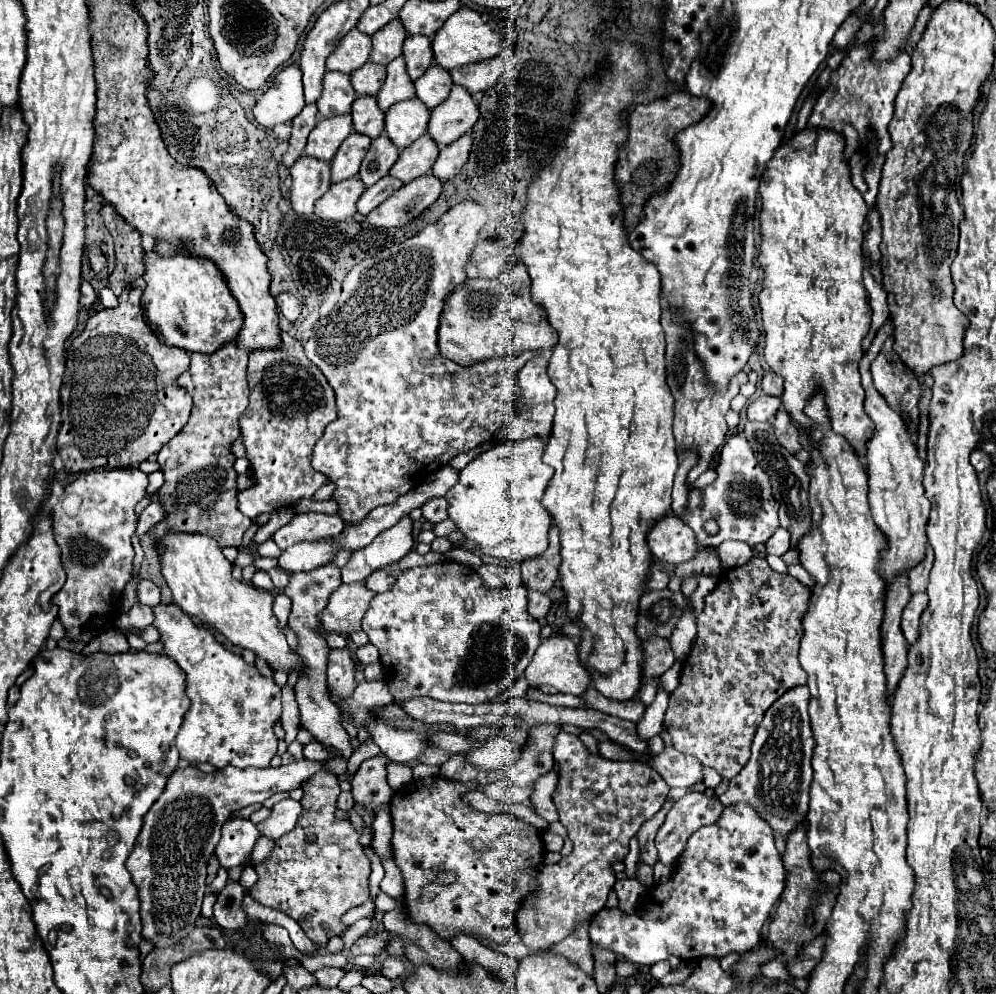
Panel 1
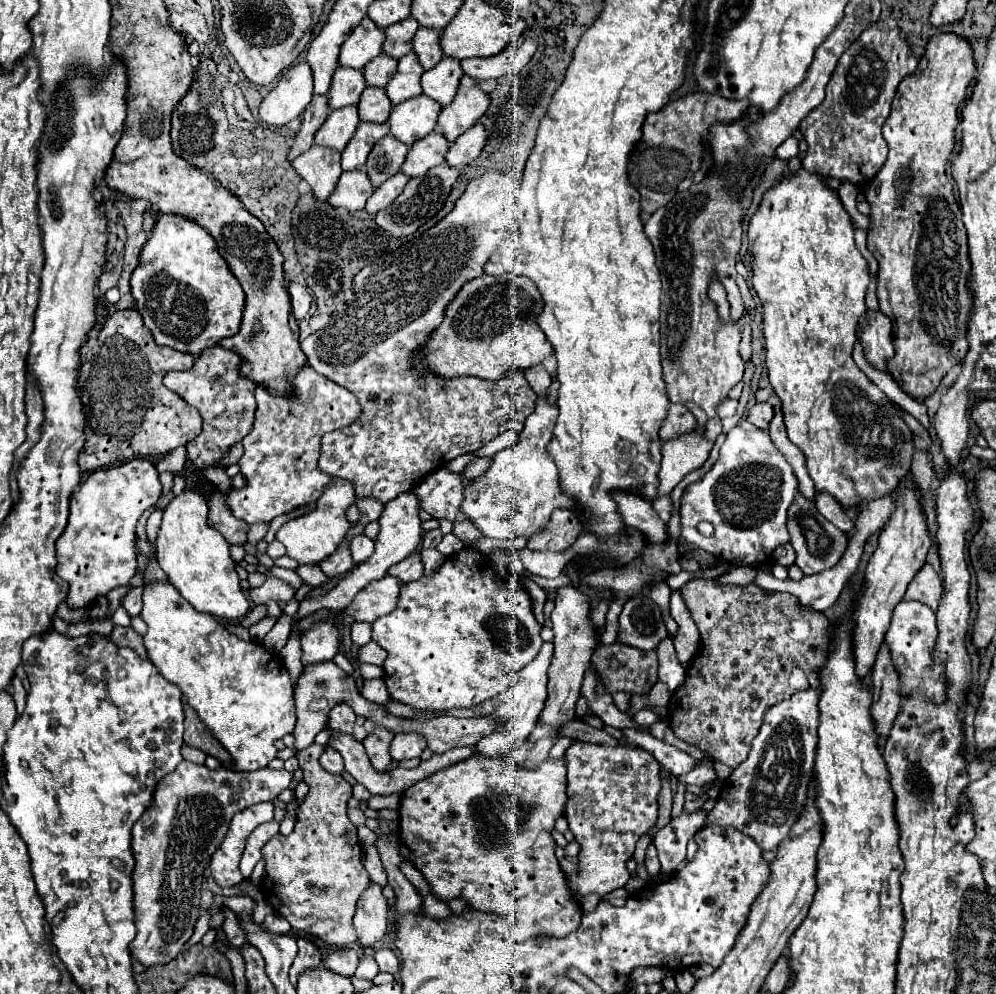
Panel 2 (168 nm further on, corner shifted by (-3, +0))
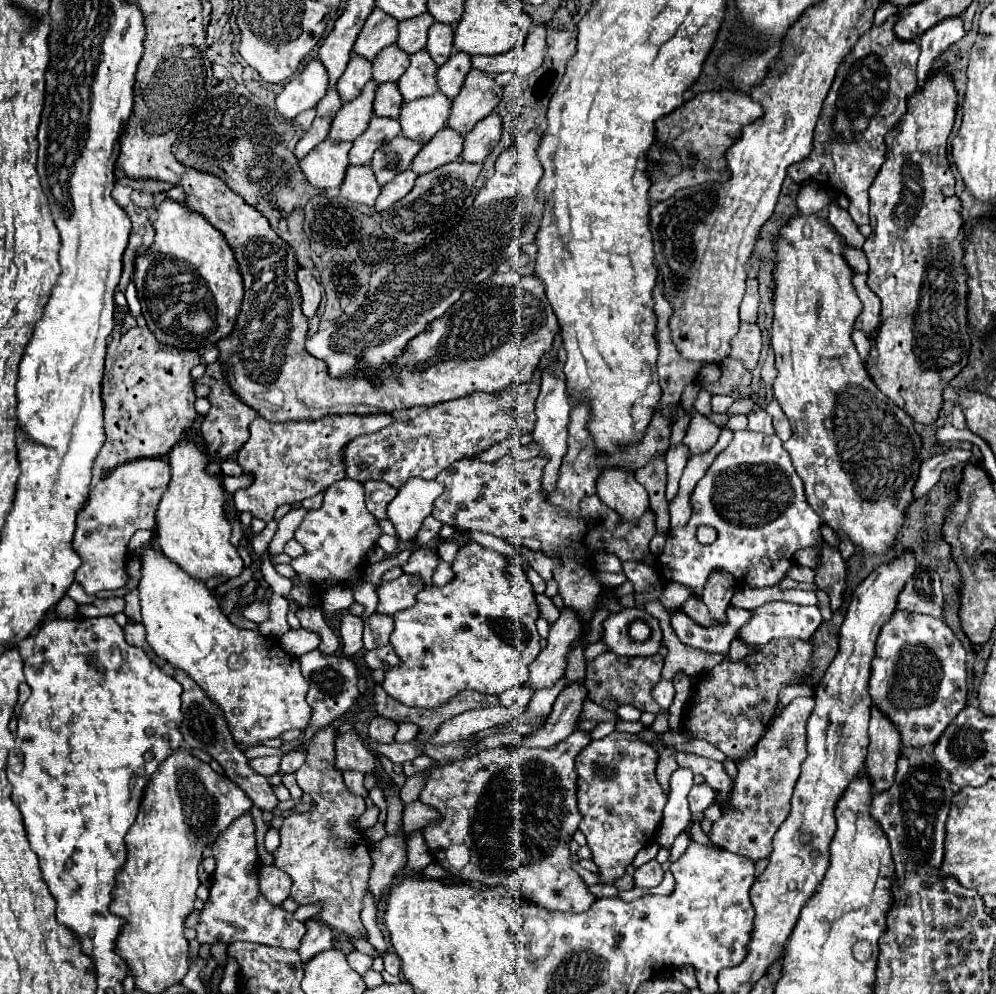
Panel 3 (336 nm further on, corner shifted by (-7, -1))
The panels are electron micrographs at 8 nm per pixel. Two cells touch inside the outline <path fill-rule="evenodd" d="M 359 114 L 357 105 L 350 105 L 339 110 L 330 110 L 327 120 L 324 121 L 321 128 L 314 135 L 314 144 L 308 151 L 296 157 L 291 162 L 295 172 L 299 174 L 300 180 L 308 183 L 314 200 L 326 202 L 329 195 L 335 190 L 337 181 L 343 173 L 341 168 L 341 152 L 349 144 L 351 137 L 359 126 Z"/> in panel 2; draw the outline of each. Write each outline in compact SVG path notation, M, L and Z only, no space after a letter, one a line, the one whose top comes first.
M350 105L339 110L330 110L327 120L314 135L314 145L337 152L344 151L351 137L359 126L359 114L357 105Z
M313 144L308 151L296 157L291 165L299 174L300 180L311 187L314 200L326 202L343 173L340 160L341 152Z

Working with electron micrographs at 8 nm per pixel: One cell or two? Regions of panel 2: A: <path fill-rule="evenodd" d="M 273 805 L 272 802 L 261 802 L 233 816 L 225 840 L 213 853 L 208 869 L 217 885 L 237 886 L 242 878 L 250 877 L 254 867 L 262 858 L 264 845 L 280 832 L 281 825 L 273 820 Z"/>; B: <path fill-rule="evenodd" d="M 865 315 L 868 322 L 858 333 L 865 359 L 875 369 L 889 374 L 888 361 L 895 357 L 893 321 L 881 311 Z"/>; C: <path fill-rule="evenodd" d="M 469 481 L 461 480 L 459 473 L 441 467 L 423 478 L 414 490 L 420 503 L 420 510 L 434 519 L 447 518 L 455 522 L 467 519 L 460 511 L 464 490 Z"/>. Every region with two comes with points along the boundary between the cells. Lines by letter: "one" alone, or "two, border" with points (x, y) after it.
A: two, border (272, 820), (259, 824), (248, 835), (238, 864), (241, 878)
B: one
C: one

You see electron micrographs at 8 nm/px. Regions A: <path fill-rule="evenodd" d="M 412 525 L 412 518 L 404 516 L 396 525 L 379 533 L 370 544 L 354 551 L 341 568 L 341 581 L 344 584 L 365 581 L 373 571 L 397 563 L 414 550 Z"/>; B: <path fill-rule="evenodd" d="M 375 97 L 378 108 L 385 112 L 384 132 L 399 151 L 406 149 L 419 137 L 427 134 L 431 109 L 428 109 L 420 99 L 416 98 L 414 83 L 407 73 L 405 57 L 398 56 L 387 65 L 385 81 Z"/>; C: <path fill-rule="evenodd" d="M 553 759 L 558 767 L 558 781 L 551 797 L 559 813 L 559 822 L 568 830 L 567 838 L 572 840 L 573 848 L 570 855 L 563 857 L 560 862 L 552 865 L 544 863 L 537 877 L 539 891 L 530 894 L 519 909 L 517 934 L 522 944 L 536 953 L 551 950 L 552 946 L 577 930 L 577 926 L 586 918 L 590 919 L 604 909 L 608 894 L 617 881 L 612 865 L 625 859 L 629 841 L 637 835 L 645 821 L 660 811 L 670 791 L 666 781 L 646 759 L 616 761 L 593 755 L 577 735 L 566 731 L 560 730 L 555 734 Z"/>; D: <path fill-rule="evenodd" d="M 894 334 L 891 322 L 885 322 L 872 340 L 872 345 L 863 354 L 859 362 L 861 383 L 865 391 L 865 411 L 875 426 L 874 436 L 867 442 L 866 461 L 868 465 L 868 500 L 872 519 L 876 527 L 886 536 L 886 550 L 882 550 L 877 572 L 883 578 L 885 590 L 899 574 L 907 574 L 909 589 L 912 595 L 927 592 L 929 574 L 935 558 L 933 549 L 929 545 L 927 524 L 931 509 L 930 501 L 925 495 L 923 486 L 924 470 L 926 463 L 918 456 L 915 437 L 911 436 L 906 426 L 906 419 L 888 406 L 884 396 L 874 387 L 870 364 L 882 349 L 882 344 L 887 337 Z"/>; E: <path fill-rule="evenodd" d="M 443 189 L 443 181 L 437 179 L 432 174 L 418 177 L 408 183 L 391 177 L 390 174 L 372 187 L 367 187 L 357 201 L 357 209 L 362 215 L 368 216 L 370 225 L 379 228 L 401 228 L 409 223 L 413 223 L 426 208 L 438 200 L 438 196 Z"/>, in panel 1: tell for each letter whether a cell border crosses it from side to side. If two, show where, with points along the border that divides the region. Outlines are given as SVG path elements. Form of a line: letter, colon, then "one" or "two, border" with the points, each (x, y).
A: one
B: two, border (415, 98), (399, 100), (385, 112)
C: one
D: two, border (928, 543), (922, 560), (906, 573)
E: two, border (402, 185), (394, 190), (368, 215)

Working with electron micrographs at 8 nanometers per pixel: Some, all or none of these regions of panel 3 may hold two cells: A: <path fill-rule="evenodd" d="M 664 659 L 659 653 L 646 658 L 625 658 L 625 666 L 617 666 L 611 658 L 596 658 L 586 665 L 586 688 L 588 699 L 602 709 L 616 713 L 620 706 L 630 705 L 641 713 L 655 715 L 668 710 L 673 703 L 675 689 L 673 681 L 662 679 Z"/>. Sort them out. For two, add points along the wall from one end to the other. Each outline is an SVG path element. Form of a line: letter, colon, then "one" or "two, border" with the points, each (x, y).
A: two, border (662, 679), (650, 692), (653, 700), (662, 709)

